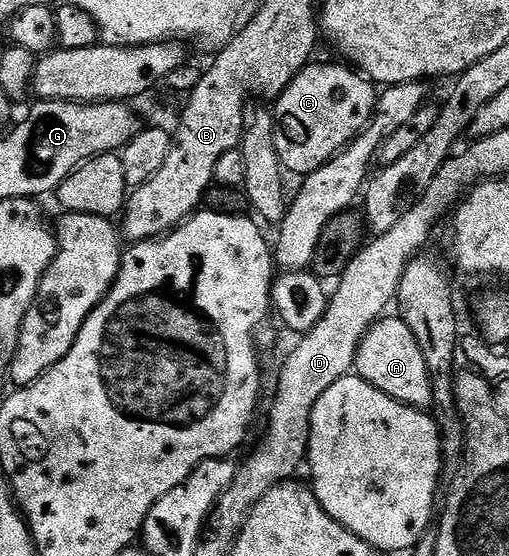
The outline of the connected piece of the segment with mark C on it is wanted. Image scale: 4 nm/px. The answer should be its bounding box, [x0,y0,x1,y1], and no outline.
[272,63,378,175]

